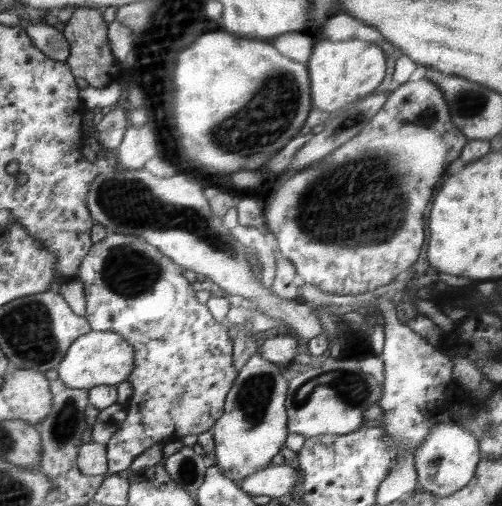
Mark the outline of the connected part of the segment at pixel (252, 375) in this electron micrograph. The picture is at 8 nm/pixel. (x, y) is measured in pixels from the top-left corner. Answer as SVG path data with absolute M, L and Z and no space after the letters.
M257 353L245 362L229 391L224 413L210 431L216 441L215 465L226 477L237 483L237 480L253 476L255 472L269 467L271 457L276 458L281 451L287 437L285 393L287 379L283 377L279 365Z

